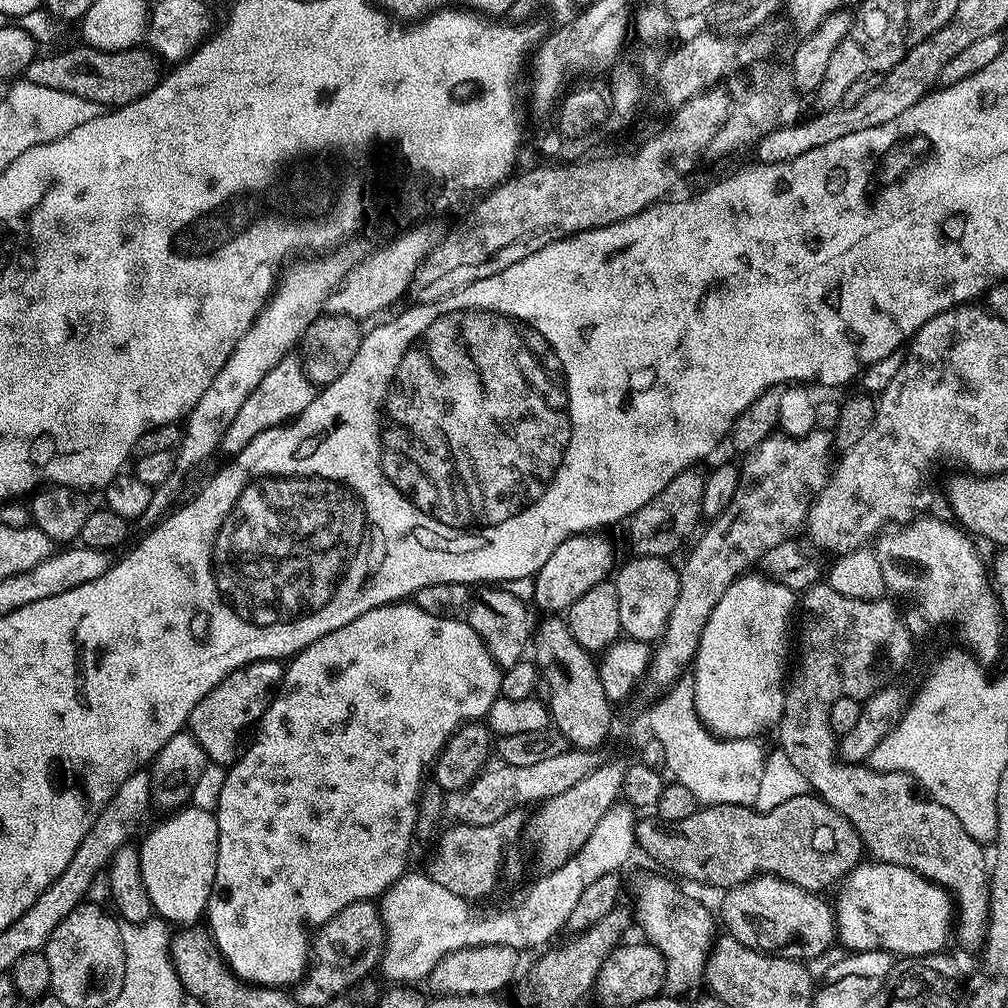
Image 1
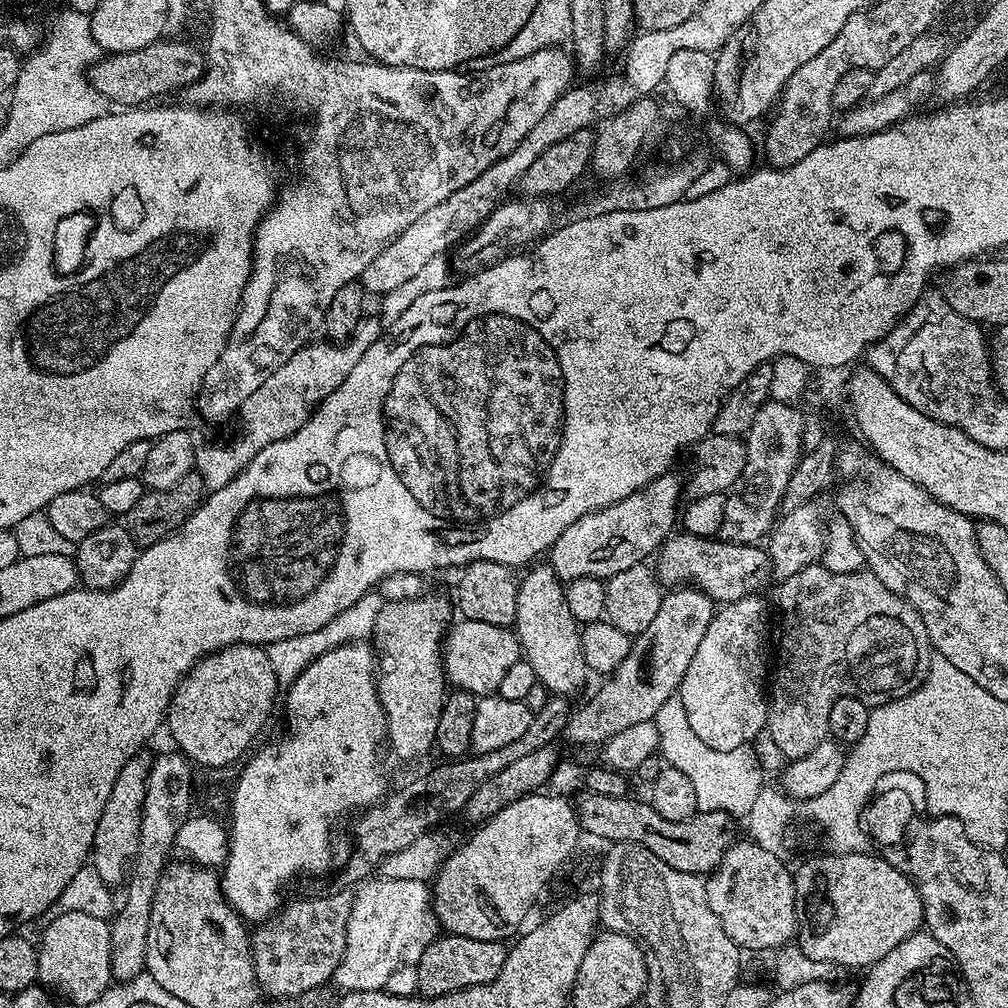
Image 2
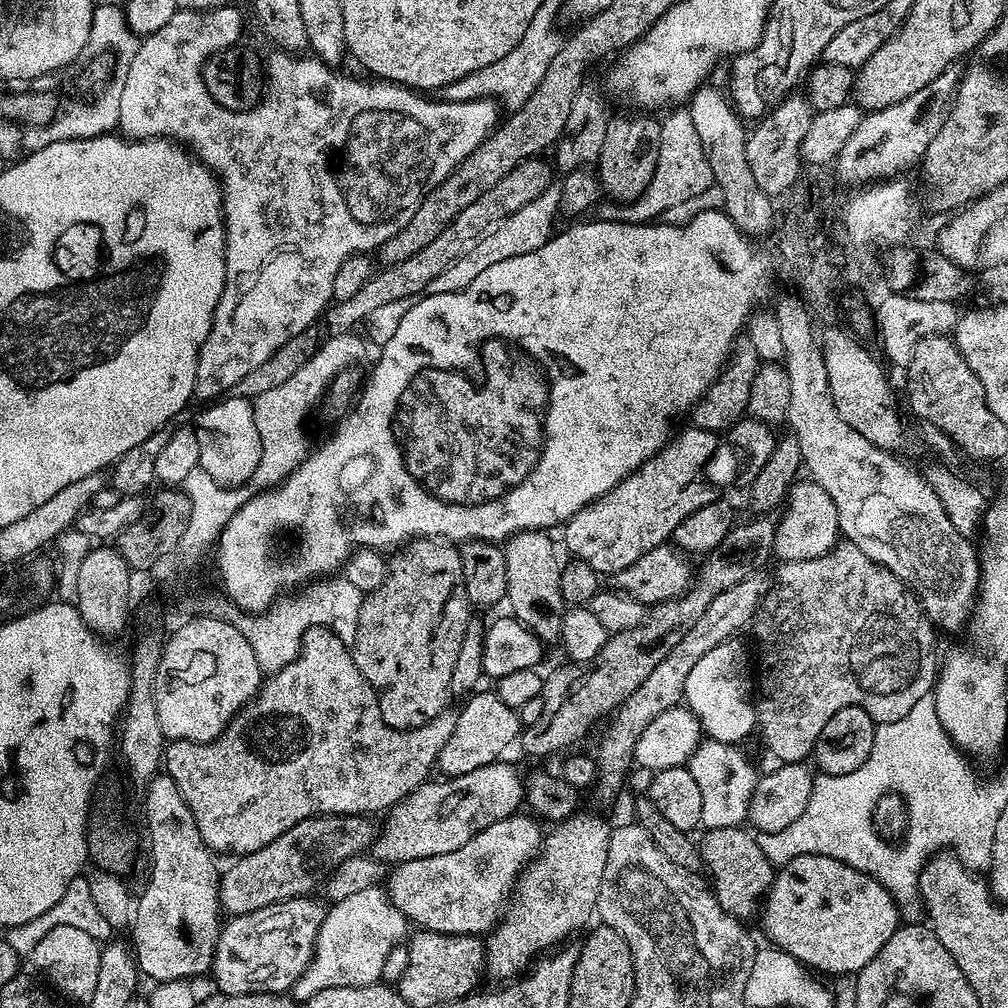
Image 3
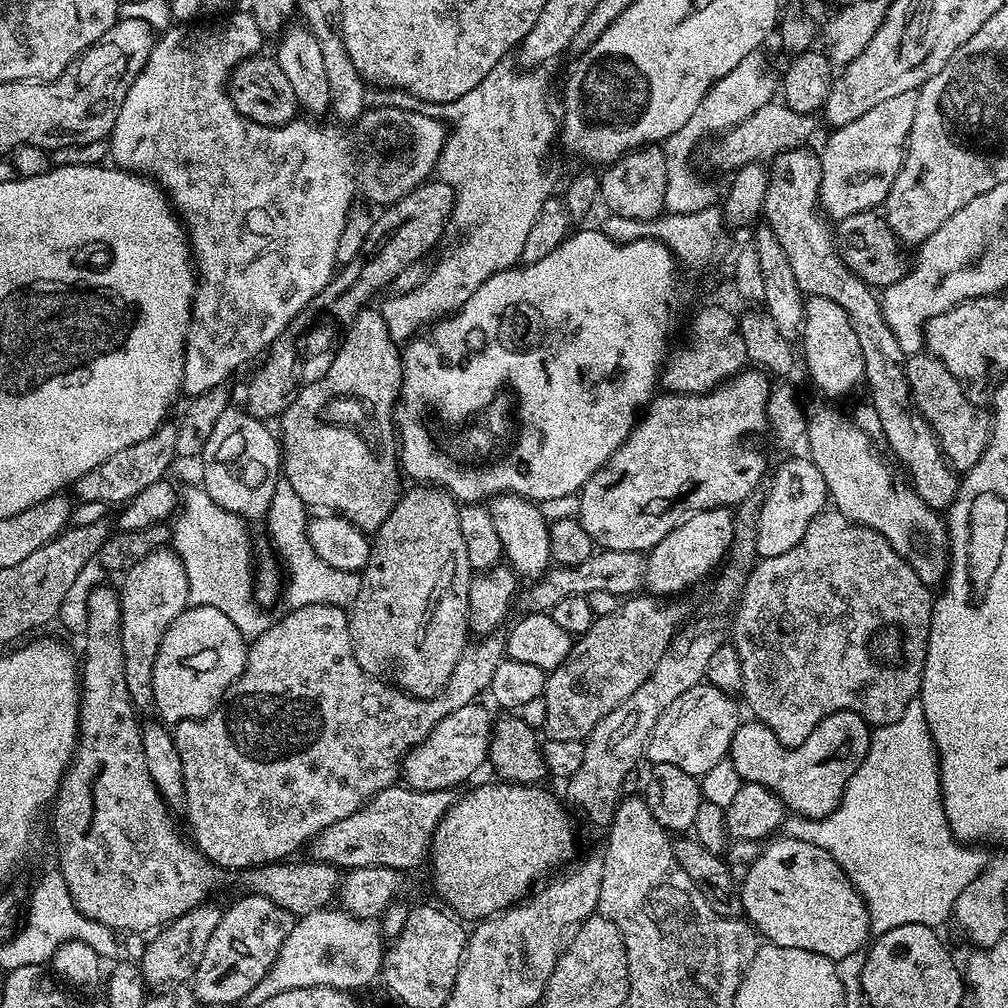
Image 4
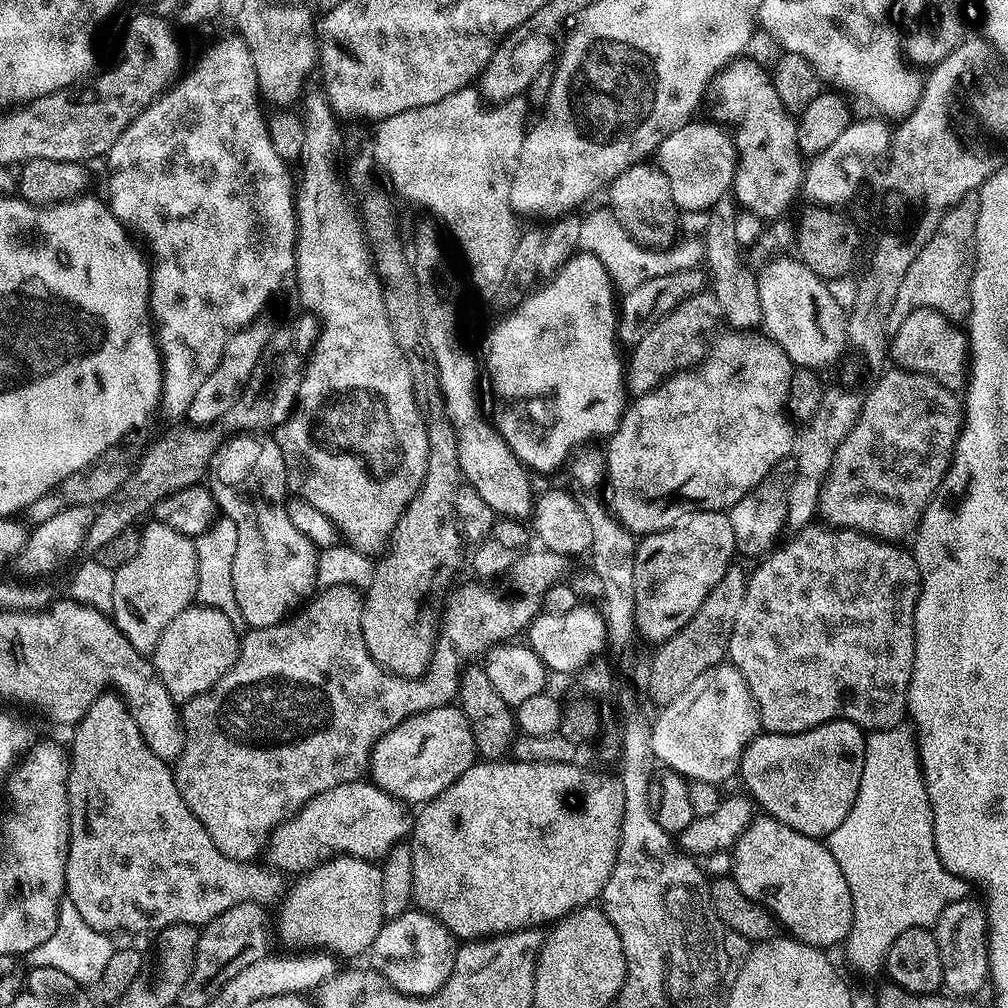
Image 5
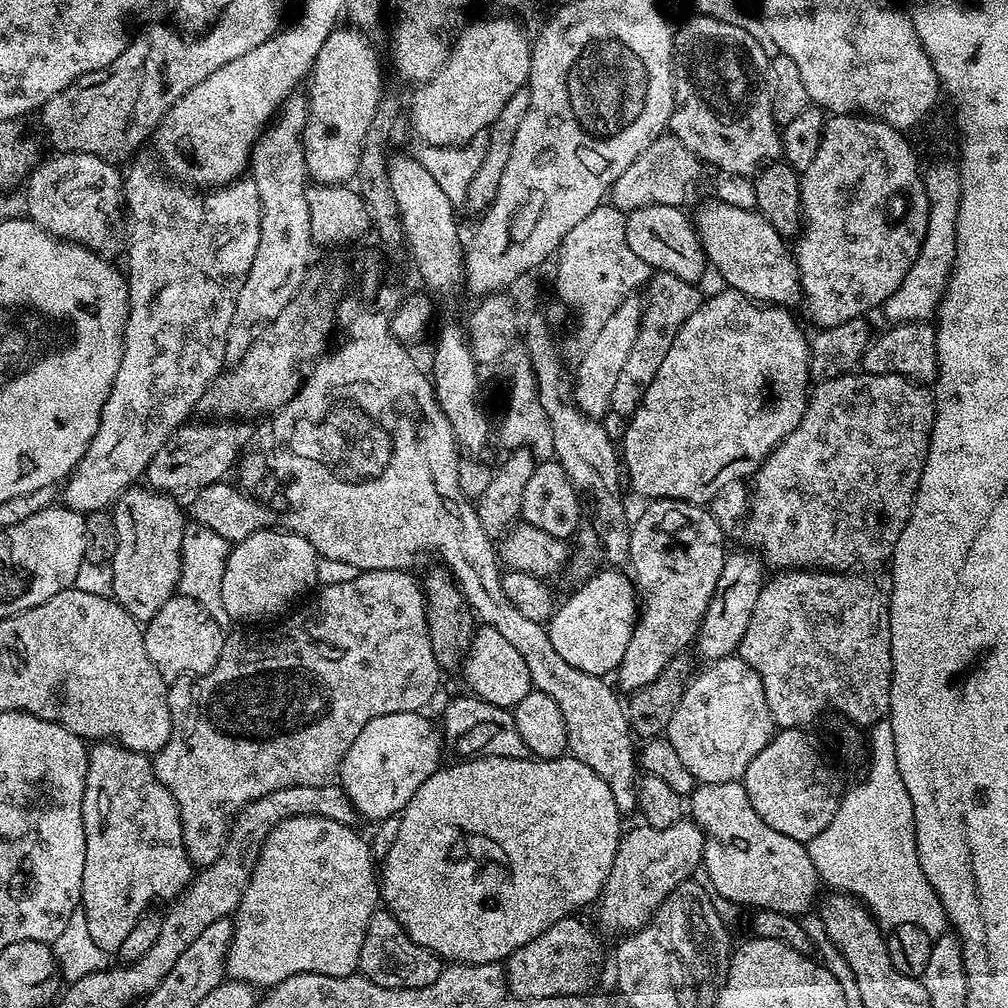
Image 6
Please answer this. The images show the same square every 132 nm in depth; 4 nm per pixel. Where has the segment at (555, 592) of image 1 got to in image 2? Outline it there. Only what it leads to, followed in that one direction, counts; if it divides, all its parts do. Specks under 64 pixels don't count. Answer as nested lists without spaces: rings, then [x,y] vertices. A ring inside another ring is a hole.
[[[666,471],[634,494],[596,512],[588,512],[566,526],[550,548],[550,563],[560,581],[587,576],[607,578],[622,570],[630,570],[635,564],[645,563],[668,539],[675,529],[672,527],[678,524],[676,503],[680,496],[682,500],[682,480],[674,473]]]

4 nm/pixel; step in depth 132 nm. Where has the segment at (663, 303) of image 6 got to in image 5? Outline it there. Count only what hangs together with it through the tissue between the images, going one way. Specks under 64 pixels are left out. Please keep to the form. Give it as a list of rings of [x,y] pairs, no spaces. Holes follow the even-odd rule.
[[[710,290],[694,293],[690,297],[686,297],[680,304],[674,306],[674,310],[670,310],[662,317],[657,324],[650,330],[650,334],[646,334],[646,338],[642,338],[642,342],[631,345],[630,352],[632,357],[626,360],[626,388],[633,397],[646,394],[650,390],[654,390],[663,380],[669,376],[676,375],[686,368],[693,367],[702,360],[706,354],[706,340],[704,344],[704,335],[715,326],[721,323],[720,307],[718,306],[718,298]]]

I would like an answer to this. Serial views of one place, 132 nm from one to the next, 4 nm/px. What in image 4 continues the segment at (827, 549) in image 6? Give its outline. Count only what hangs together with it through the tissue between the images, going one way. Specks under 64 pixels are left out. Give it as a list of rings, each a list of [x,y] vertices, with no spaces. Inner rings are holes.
[[[927,354],[907,357],[906,375],[908,388],[912,392],[911,403],[932,428],[945,456],[957,469],[973,468],[988,445],[990,424],[985,413],[983,416],[972,405],[973,397],[966,391],[965,385],[954,378],[954,374],[950,374],[950,370],[941,360]]]

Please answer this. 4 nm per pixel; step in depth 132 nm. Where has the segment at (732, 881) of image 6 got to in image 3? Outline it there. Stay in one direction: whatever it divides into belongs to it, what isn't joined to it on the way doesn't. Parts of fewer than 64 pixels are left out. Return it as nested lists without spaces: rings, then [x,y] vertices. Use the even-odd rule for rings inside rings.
[[[796,856],[789,864],[783,865],[783,867],[775,873],[772,885],[769,886],[762,900],[762,914],[763,910],[764,932],[772,939],[769,941],[771,941],[775,947],[783,948],[784,951],[792,955],[795,960],[799,960],[801,964],[807,966],[809,969],[815,970],[817,973],[832,972],[831,975],[833,977],[855,974],[862,971],[866,966],[866,962],[873,960],[878,954],[878,950],[882,950],[882,946],[886,946],[886,942],[896,933],[897,927],[902,920],[902,913],[900,909],[897,908],[895,902],[892,901],[892,895],[889,894],[878,881],[870,878],[864,872],[859,872],[854,866],[846,866],[834,858],[826,858],[825,856]]]

